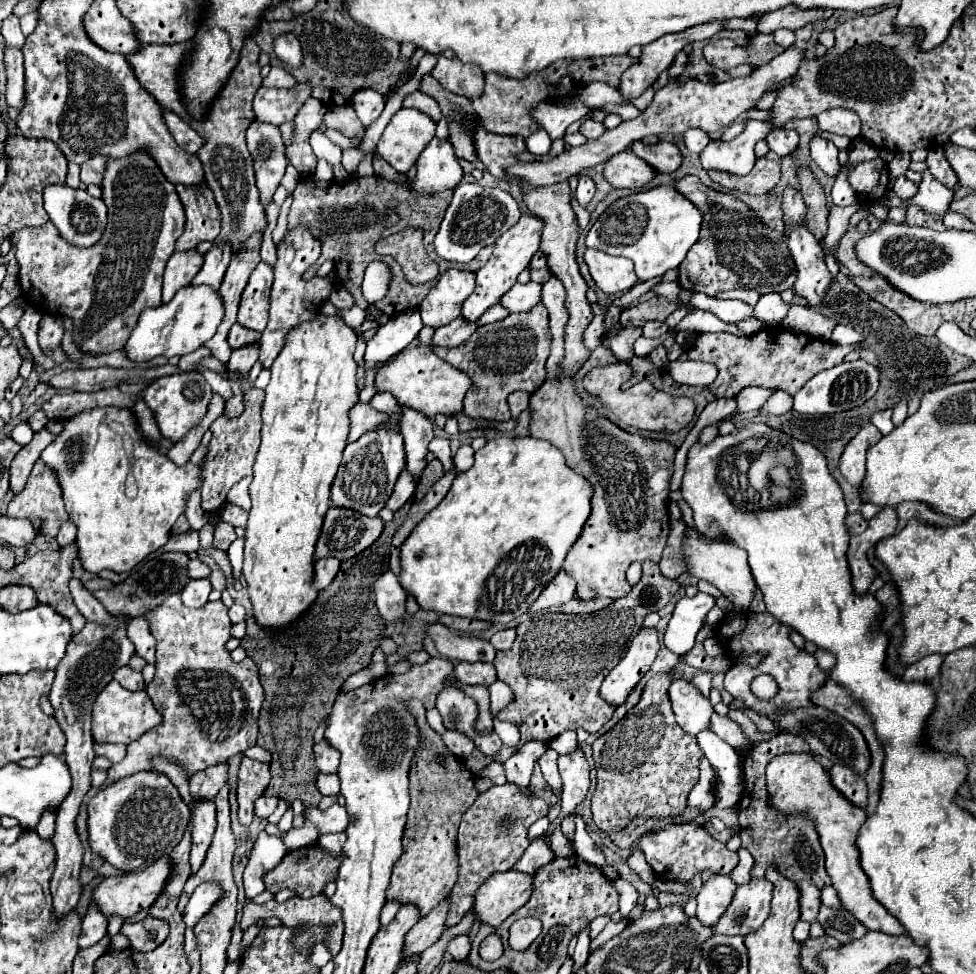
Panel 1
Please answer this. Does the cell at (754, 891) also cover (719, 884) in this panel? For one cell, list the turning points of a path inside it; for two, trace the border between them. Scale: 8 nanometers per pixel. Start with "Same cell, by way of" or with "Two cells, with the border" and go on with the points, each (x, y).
Two cells, with the border (712, 928), (717, 925), (720, 917), (723, 916), (728, 905), (732, 902), (737, 885)

